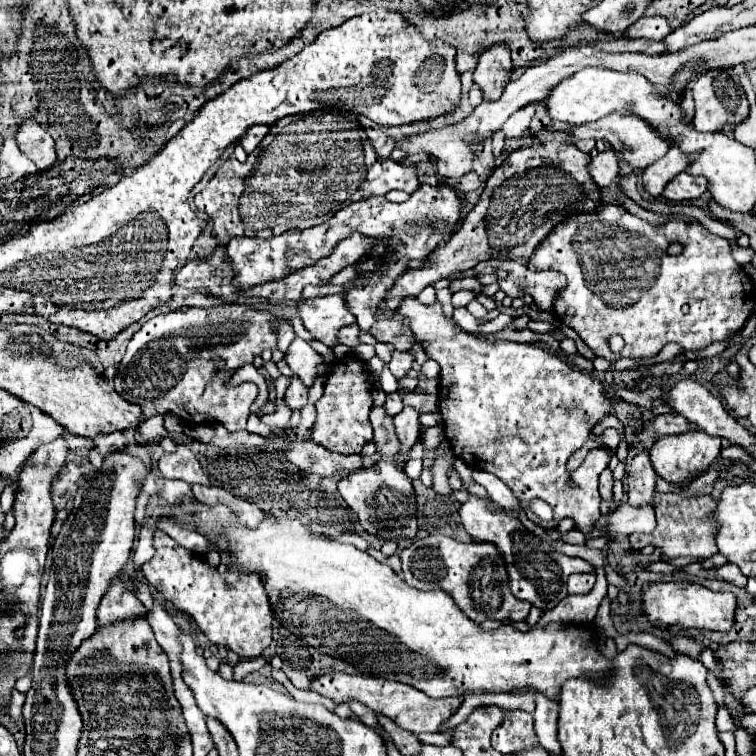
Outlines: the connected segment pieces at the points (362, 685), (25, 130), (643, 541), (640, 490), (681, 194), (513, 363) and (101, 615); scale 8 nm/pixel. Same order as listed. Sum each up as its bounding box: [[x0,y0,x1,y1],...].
[[309,673,461,733],[17,119,57,171],[629,493,719,559],[627,451,655,507],[663,173,705,201],[397,297,613,533],[97,579,147,627]]

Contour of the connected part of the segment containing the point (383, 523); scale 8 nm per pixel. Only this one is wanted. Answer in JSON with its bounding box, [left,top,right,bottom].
[339,457,419,541]

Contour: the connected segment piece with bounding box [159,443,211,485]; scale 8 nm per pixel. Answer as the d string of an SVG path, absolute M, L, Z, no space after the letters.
M179 443L177 445L177 451L175 453L165 453L161 459L159 459L159 471L165 479L181 479L181 481L187 481L189 485L211 485L209 477L203 473L199 461L195 459L195 455L183 445Z

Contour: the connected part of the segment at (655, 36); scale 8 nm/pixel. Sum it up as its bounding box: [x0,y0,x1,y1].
[629,17,671,41]

